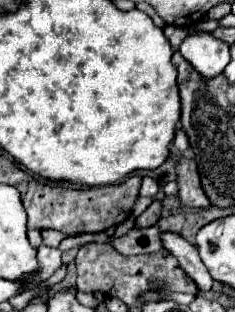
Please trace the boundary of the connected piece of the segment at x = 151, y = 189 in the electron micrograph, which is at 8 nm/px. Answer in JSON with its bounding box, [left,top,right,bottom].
[140,176,160,196]

